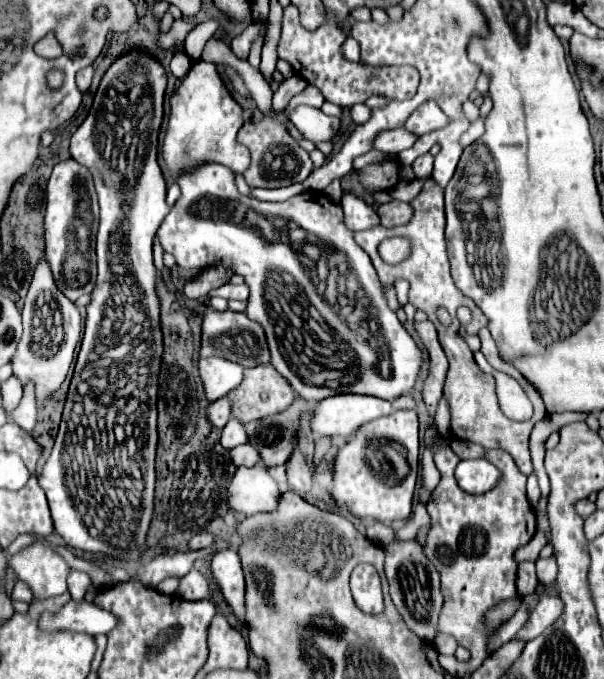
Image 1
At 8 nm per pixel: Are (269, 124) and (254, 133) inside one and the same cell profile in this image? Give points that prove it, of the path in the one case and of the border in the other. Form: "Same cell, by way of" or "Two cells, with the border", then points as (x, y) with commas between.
Same cell, by way of (261, 128)

